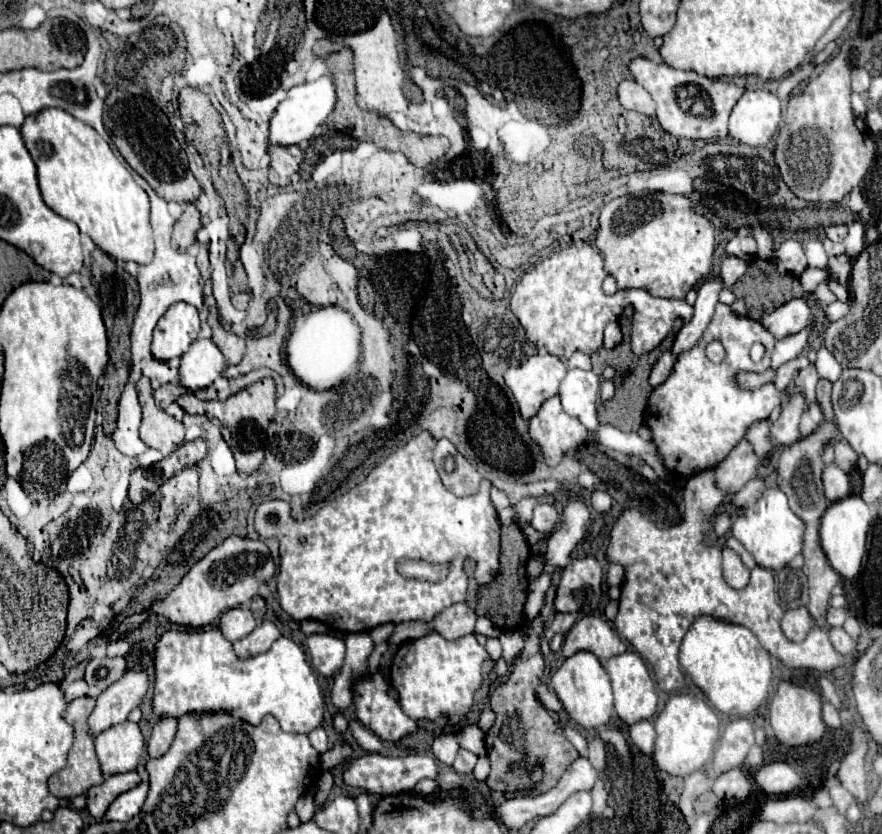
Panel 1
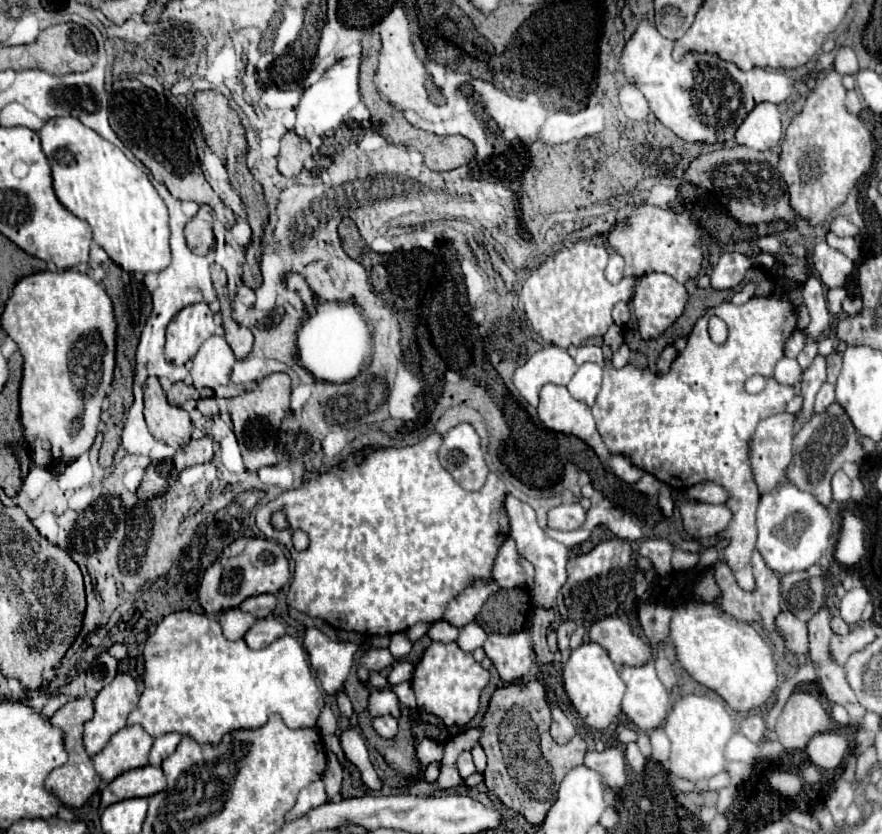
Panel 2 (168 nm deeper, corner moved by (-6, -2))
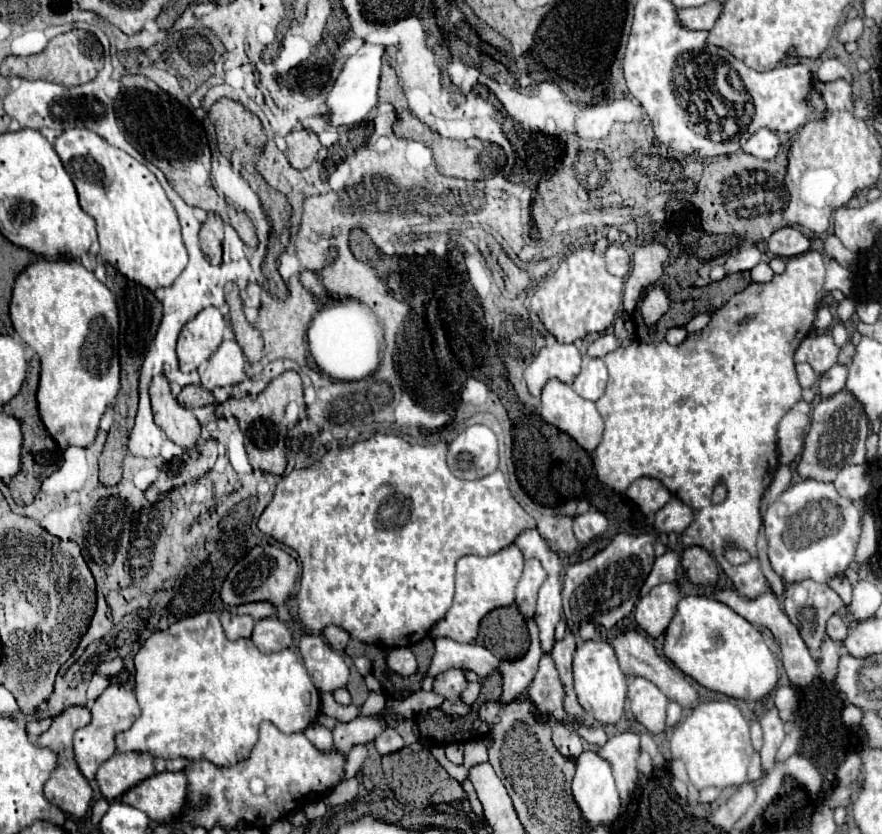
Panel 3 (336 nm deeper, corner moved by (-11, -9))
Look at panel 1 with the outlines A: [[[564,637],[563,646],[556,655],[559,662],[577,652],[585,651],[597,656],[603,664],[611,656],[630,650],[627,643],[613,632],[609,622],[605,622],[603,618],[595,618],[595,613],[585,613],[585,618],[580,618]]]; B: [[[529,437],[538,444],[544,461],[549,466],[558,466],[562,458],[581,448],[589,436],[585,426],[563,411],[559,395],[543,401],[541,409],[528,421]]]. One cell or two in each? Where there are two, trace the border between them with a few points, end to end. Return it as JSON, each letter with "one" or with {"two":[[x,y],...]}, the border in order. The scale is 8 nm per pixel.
{"A":"one","B":"one"}

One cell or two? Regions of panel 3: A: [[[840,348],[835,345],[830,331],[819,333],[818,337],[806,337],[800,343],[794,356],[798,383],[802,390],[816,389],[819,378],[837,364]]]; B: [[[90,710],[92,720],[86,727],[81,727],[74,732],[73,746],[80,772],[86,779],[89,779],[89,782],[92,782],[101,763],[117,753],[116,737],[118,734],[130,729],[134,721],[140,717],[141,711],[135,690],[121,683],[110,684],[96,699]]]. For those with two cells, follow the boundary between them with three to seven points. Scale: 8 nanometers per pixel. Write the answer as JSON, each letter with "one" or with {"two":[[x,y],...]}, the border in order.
{"A":{"two":[[795,364],[797,362],[805,362],[819,377]]},"B":"one"}

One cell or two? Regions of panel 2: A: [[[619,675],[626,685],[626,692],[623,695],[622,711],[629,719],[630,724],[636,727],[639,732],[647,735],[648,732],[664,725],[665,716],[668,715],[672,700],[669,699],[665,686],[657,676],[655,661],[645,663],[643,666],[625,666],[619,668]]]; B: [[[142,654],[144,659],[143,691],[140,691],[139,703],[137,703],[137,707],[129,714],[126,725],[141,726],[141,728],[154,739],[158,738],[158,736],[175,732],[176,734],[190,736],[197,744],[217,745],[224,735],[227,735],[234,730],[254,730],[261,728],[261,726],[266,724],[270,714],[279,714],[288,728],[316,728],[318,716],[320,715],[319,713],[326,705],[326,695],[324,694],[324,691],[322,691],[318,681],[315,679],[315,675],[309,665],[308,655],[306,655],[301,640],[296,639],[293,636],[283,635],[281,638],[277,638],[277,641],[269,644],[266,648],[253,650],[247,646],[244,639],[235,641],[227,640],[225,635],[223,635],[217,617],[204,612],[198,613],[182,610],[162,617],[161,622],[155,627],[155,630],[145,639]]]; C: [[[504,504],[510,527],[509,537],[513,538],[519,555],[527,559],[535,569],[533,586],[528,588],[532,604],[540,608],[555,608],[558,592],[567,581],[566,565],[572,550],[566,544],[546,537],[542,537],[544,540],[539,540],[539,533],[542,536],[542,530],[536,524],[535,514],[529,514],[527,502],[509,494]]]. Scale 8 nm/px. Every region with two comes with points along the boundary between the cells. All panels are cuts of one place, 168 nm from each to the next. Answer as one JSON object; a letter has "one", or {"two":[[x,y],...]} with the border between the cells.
{"A":"one","B":"one","C":"one"}

